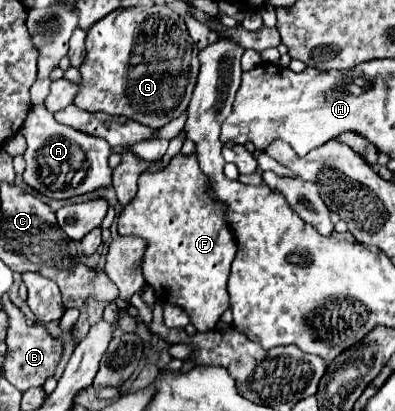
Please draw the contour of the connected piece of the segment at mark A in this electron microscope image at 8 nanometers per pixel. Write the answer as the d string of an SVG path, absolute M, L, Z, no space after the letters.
M40 107L30 111L20 133L28 141L24 153L24 181L38 193L52 199L70 199L112 185L112 169L108 165L110 145L100 141L100 137L88 137L86 133L76 133L76 129L66 129L66 125L56 123L54 117Z

